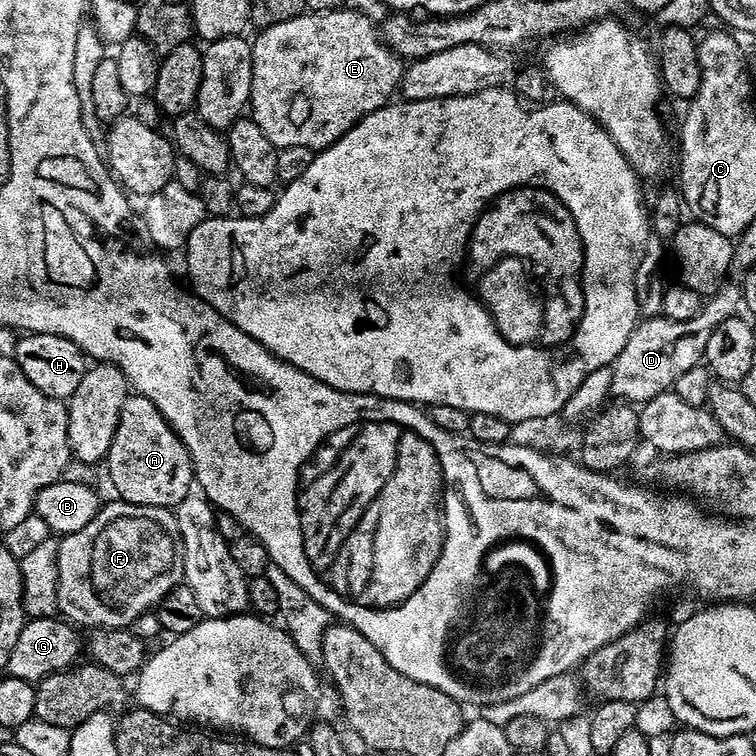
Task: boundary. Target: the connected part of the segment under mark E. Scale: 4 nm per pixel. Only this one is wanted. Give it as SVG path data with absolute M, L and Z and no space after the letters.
M349 6L339 8L333 12L309 12L305 11L299 16L290 18L286 22L278 22L269 28L259 29L255 34L256 40L251 41L252 45L252 85L250 86L250 115L254 122L258 122L258 126L262 130L262 134L266 134L266 138L270 138L270 142L274 142L277 150L289 148L290 146L306 146L313 150L328 148L338 138L342 138L348 133L354 125L359 122L366 114L370 114L374 110L384 107L397 95L400 80L404 77L406 67L405 61L397 56L387 43L382 39L381 33L372 25L372 20L368 16L363 16L360 12L355 12L355 7Z

